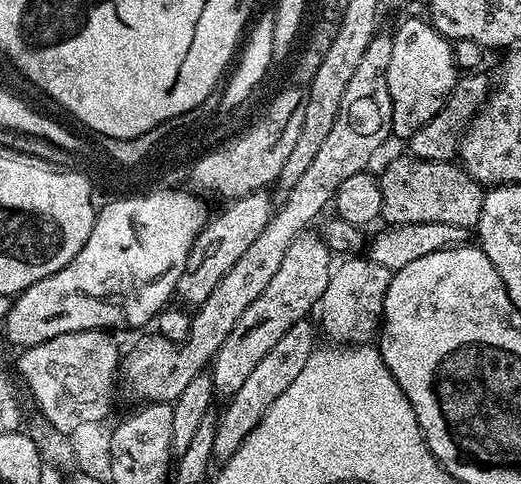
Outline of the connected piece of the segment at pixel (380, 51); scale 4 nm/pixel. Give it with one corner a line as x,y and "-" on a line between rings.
379,31
375,33
372,43
368,43
368,51
364,51
364,59
360,59
360,67
356,67
352,80
344,90
344,99
340,99
340,115
336,115
336,123
332,123
332,131
324,139
324,144
321,145
316,159
312,159
308,171
304,171
304,175
300,175
300,183
296,183
296,187
289,190
285,196
287,197
286,202
277,206
269,223
264,227
264,231
260,231
258,238
252,242
252,247
248,247
248,251
244,251
244,255
240,255
236,267
232,267
232,271
228,271
228,275
224,275
224,279
220,279
220,287
216,287
216,291
212,291
212,295
208,295
208,299
204,299
204,303
197,306
195,313
191,316
188,337
183,342
170,341
161,335
142,337
127,353
125,350
120,361
120,385
126,388
127,395
134,400
134,403
167,404
179,397
180,392
188,387
188,383
205,370
204,365
207,366
213,360
219,347
223,345
224,339
228,337
232,327
239,321
240,315
244,315
244,311
248,311
248,307
252,307
252,299
256,299
264,291
264,287
268,287
268,283
272,283
272,275
276,275
276,270
284,259
284,251
288,251
288,247
292,247
292,243
298,236
307,227
313,226
310,224
325,209
328,209
335,195
338,194
340,183
344,183
344,179
348,179
351,175
363,172
369,166
366,164
373,159
374,152
385,143
386,136
389,138
392,133
390,128
392,95
388,95
388,75
386,74
388,59
392,59
392,36
389,32

